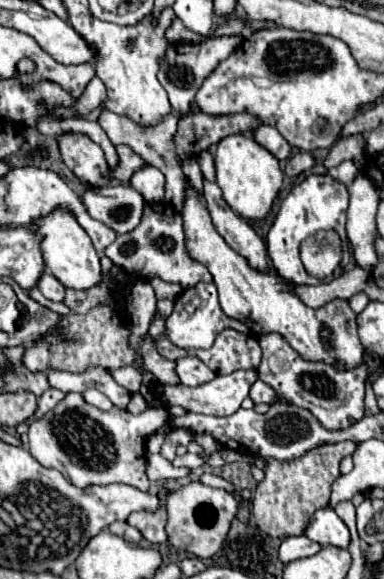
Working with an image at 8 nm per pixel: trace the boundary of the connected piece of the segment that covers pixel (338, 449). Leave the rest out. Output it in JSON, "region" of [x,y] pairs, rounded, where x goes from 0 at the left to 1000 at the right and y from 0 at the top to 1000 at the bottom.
{"region":[[[893,762],[878,769],[841,769],[805,779],[794,789],[773,796],[711,796],[701,793],[701,807],[690,813],[690,831],[674,834],[659,865],[659,893],[669,907],[701,927],[758,927],[789,924],[810,889],[831,879],[846,879],[857,869],[862,834],[883,824],[883,800],[893,789],[919,786],[930,765]]]}

